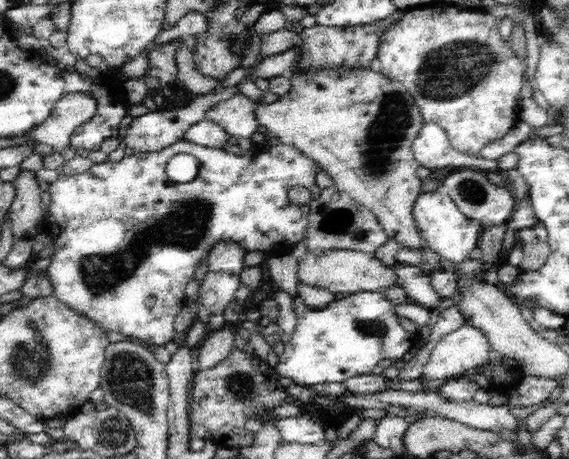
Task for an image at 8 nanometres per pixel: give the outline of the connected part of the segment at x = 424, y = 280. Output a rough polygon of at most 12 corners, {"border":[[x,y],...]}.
{"border":[[418,265],[394,269],[410,302],[430,311],[442,297]]}

